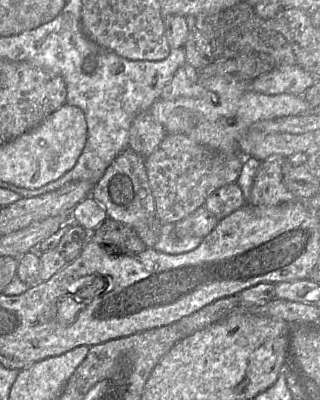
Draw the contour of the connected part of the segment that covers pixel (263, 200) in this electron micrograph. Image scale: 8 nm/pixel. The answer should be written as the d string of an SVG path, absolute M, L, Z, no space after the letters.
M269 157L260 162L247 204L276 206L296 200L283 180L285 157Z

